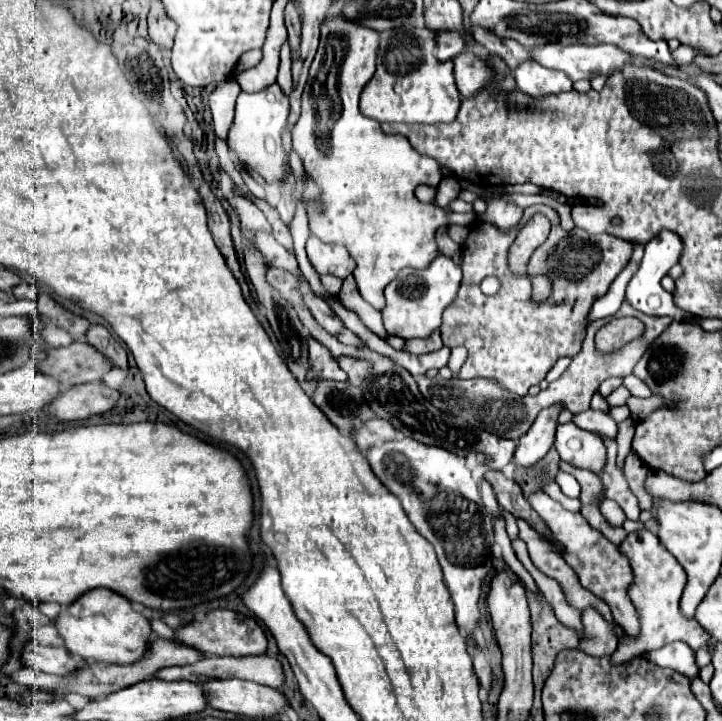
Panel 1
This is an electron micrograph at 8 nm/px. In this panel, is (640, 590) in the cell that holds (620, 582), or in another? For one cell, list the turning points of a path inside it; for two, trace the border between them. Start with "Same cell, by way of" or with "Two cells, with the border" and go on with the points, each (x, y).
Two cells, with the border (619, 544), (619, 549), (629, 558), (633, 570), (634, 583), (629, 589), (629, 597), (631, 597), (631, 601), (635, 604), (639, 614), (640, 630)

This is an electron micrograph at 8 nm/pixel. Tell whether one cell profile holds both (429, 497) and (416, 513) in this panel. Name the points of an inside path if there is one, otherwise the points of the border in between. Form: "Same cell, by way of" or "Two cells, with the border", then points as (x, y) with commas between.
Same cell, by way of (426, 507)

